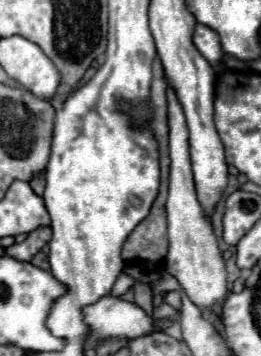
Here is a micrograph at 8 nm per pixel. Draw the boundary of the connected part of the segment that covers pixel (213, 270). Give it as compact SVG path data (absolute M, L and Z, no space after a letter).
M168 88L168 126L170 126L170 188L168 188L168 256L166 256L166 272L170 272L184 288L188 298L196 302L200 308L214 308L218 306L226 292L226 266L220 256L216 236L212 230L210 220L202 214L202 206L196 198L192 168L190 168L190 154L188 154L188 128L186 118L182 112L180 102L172 88Z

